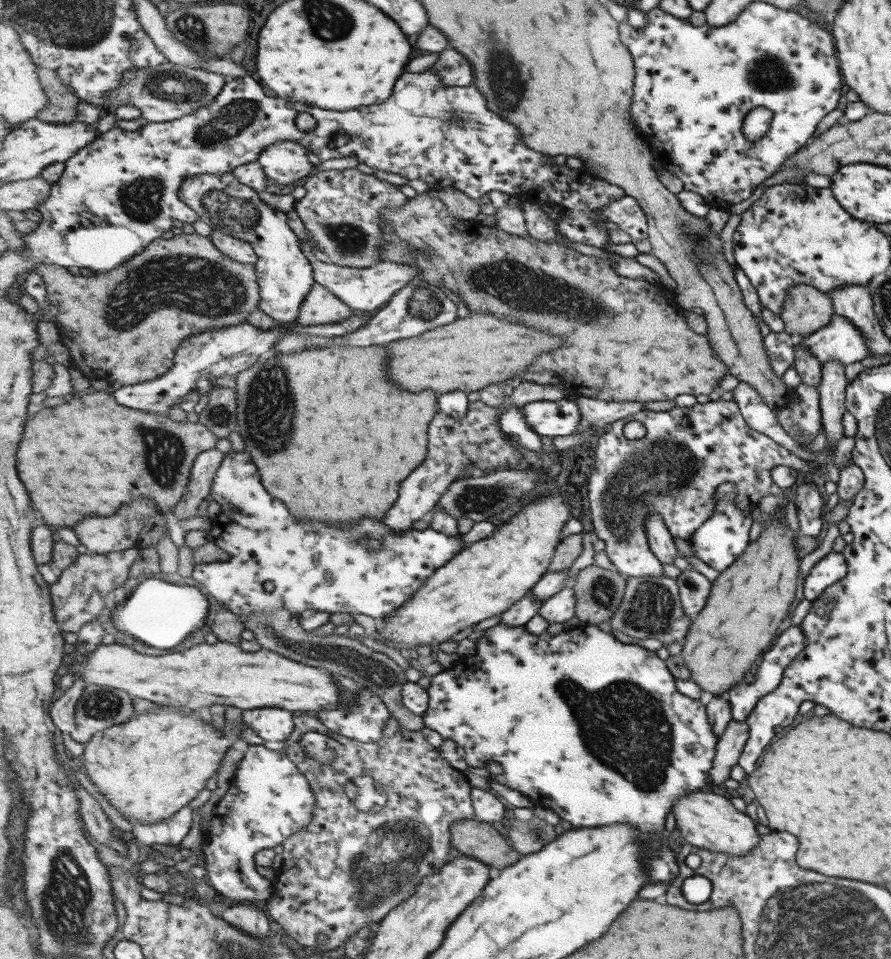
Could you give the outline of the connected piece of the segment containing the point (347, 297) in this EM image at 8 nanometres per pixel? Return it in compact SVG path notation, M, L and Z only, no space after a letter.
M296 211L286 213L289 218L289 225L292 230L300 236L305 256L312 262L316 282L324 284L335 296L344 300L353 310L359 313L374 313L377 308L385 306L402 288L408 286L410 282L419 278L422 274L422 268L418 266L407 266L407 264L395 264L395 262L377 263L369 268L351 268L343 267L337 264L330 264L322 257L315 254L312 242L307 241L310 238L308 229L305 227L303 220Z

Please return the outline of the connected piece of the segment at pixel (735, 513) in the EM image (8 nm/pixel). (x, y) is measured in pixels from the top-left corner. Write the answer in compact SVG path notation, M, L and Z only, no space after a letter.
M732 482L721 484L716 490L718 496L716 511L701 525L701 528L696 530L696 534L690 541L694 554L720 573L728 570L748 550L749 543L752 542L749 540L749 532L753 526L753 515L750 510L740 509L736 501L737 495L736 484Z

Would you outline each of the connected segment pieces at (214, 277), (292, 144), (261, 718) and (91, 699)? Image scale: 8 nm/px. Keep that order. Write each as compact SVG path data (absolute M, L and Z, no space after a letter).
M176 232L171 239L158 238L142 254L135 256L121 267L105 272L95 271L90 277L73 275L66 267L57 265L39 265L34 272L39 273L44 278L48 290L48 304L54 304L58 310L56 320L62 331L62 341L65 346L70 348L75 368L81 369L88 379L106 379L109 384L119 382L122 386L127 386L138 382L149 382L163 376L176 364L176 352L185 339L203 334L203 332L209 332L209 330L221 330L221 328L229 328L229 326L247 324L249 315L259 308L259 300L261 300L259 282L257 282L255 271L256 267L251 264L234 262L229 256L216 248L210 237L201 236L197 233L183 234Z
M282 140L268 146L257 161L262 164L271 181L286 185L308 177L311 170L316 168L309 160L307 151L294 140Z
M253 708L242 710L241 720L249 726L269 750L284 750L288 738L296 731L295 713L284 708Z
M89 685L77 704L76 730L71 734L72 739L85 745L97 733L129 722L135 713L132 698L125 690Z

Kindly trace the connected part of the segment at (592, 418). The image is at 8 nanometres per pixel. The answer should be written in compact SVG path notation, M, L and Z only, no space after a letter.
M580 393L577 401L582 412L582 419L574 435L587 430L587 428L595 428L599 434L614 422L627 418L632 414L636 415L646 409L644 402L606 401L581 395Z

